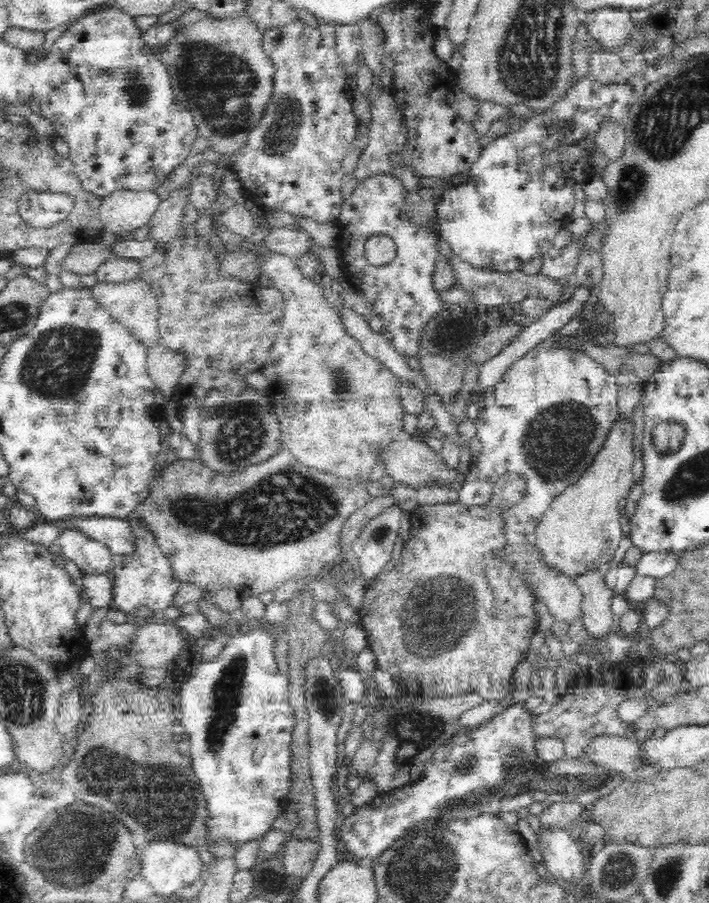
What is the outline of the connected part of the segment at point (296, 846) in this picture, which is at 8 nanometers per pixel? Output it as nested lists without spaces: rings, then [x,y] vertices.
[[[289,837],[284,847],[285,852],[281,856],[281,861],[286,874],[302,880],[312,870],[315,858],[318,856],[317,841]]]

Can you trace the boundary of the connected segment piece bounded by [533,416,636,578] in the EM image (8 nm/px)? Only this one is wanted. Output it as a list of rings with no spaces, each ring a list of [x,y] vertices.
[[[621,416],[616,424],[612,426],[600,452],[592,465],[586,469],[580,479],[571,486],[568,486],[545,511],[542,520],[538,522],[533,535],[536,546],[541,550],[543,559],[549,566],[555,566],[566,575],[575,578],[576,575],[584,571],[594,569],[604,569],[613,560],[617,551],[620,538],[622,538],[622,529],[620,527],[618,512],[618,503],[622,498],[627,498],[630,490],[633,488],[634,479],[634,421],[628,420],[628,417]]]

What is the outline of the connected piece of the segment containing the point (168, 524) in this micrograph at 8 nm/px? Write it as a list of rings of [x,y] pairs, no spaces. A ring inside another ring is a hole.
[[[282,450],[272,460],[231,476],[210,470],[200,458],[166,463],[151,479],[148,497],[136,505],[127,519],[143,524],[155,538],[179,582],[192,583],[206,591],[235,588],[249,597],[273,592],[288,577],[324,574],[344,552],[344,524],[370,500],[364,482],[306,467]],[[280,522],[282,530],[272,530]]]

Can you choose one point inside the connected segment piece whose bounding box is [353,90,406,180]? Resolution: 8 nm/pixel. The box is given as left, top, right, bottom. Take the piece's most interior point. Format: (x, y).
(386, 131)

